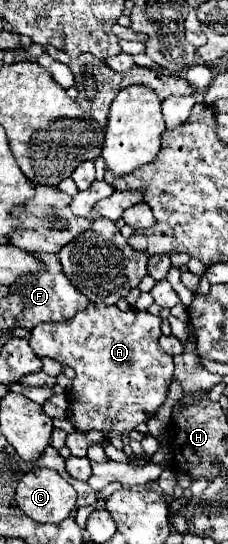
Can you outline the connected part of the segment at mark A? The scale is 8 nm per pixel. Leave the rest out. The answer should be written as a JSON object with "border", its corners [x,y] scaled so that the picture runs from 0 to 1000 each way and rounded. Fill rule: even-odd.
{"border":[[[395,557],[368,572],[342,572],[316,586],[272,594],[175,594],[140,605],[132,638],[167,656],[219,656],[254,667],[281,667],[333,682],[325,711],[307,719],[307,748],[316,748],[316,778],[351,792],[430,789],[456,803],[535,803],[570,796],[596,781],[640,778],[684,752],[719,741],[737,711],[754,704],[763,667],[737,649],[693,634],[711,586],[658,579],[640,572],[526,572],[509,561],[412,561]]]}

